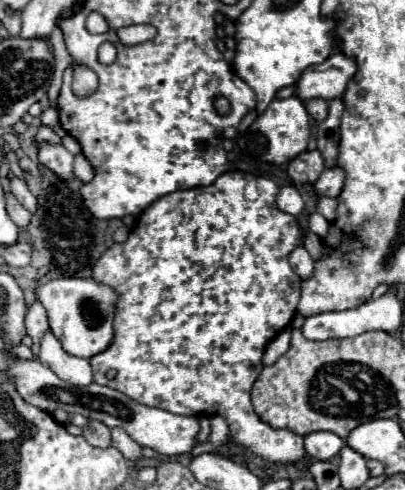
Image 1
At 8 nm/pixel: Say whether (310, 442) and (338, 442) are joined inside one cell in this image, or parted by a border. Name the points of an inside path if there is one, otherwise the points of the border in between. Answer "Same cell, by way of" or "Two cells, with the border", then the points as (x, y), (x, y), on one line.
Same cell, by way of (330, 439)

